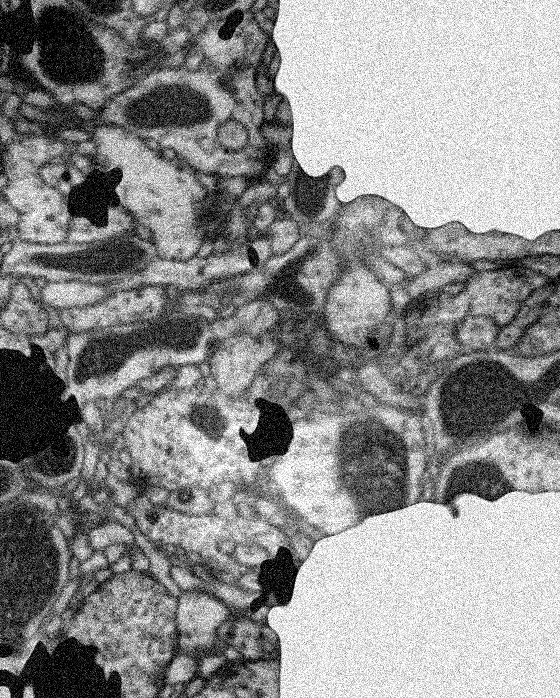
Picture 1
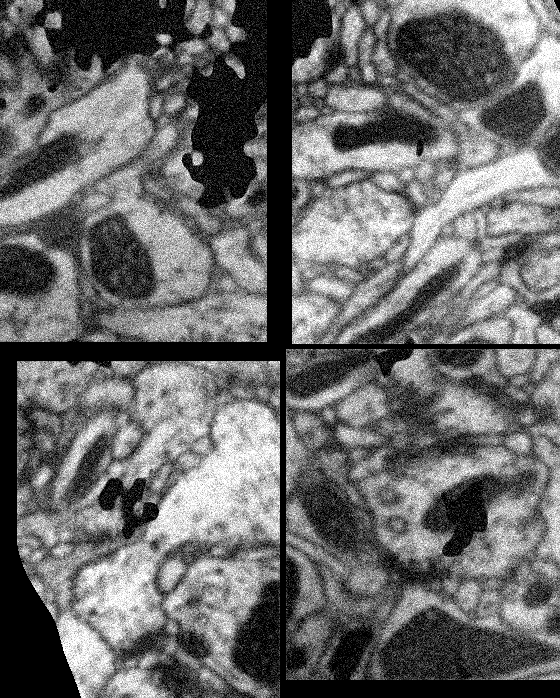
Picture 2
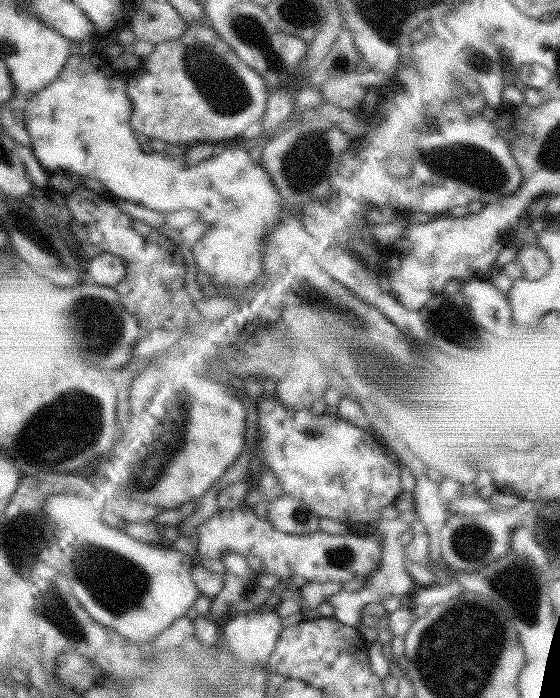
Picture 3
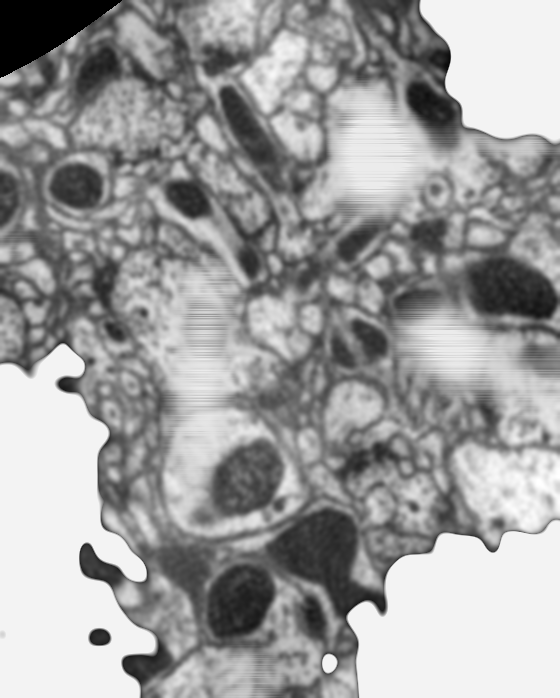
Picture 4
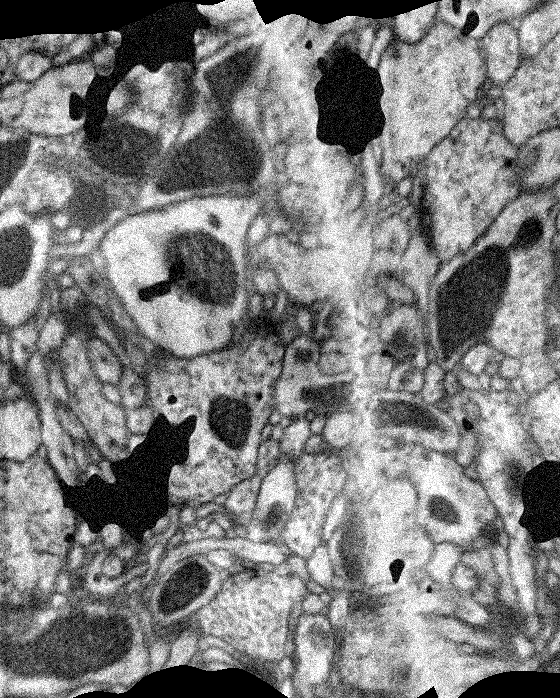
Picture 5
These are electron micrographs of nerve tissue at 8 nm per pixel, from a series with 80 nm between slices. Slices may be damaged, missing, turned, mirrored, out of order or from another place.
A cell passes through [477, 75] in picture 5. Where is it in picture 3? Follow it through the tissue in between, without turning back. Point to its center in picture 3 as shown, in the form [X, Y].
[79, 122]

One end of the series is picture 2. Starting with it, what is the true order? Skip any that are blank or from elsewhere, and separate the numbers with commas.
2, 3, 1, 4, 5

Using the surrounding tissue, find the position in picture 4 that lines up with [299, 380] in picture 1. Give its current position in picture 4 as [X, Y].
[280, 388]

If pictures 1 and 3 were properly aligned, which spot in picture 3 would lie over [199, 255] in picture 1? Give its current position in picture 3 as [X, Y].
[386, 292]

